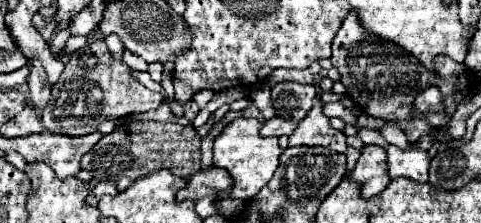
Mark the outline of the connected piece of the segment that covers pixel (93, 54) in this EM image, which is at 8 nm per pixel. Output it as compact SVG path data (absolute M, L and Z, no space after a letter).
M99 38L71 54L65 70L53 86L53 94L47 108L43 110L41 122L43 128L55 134L85 136L97 130L97 126L105 120L117 120L135 112L155 110L161 100L163 96L159 92L153 92L131 78L129 66L113 58L105 42Z

